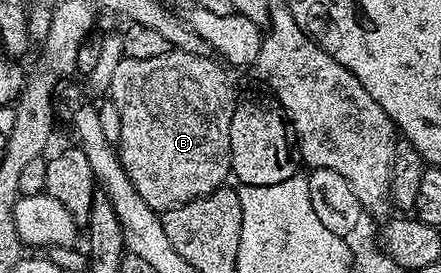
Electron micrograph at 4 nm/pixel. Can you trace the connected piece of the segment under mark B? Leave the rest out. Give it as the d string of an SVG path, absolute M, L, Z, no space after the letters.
M172 49L161 57L125 57L114 70L109 98L117 105L117 113L121 113L121 137L117 141L119 160L137 193L145 197L145 205L154 211L162 213L205 197L224 186L232 174L229 125L233 125L237 94L227 76L228 68L214 61L217 62L207 55Z

